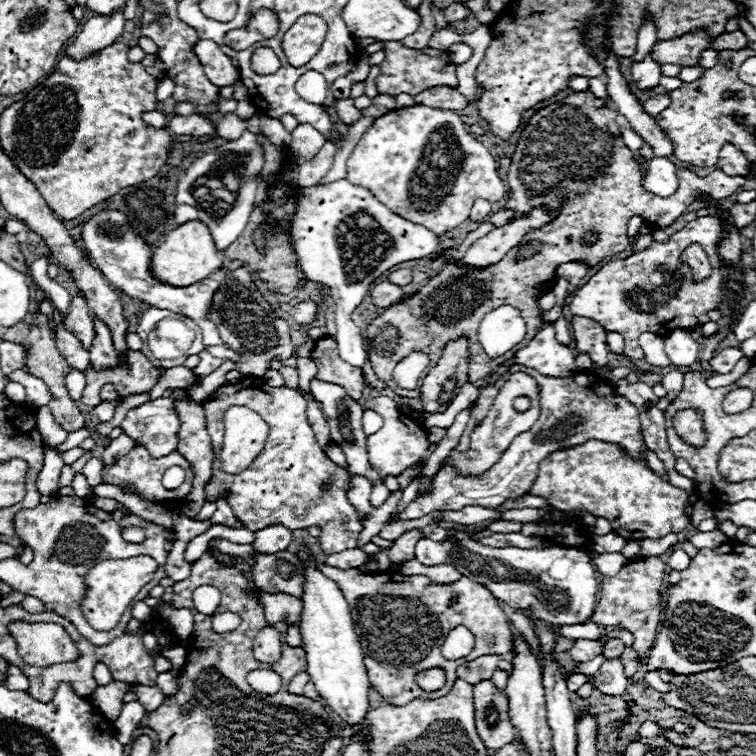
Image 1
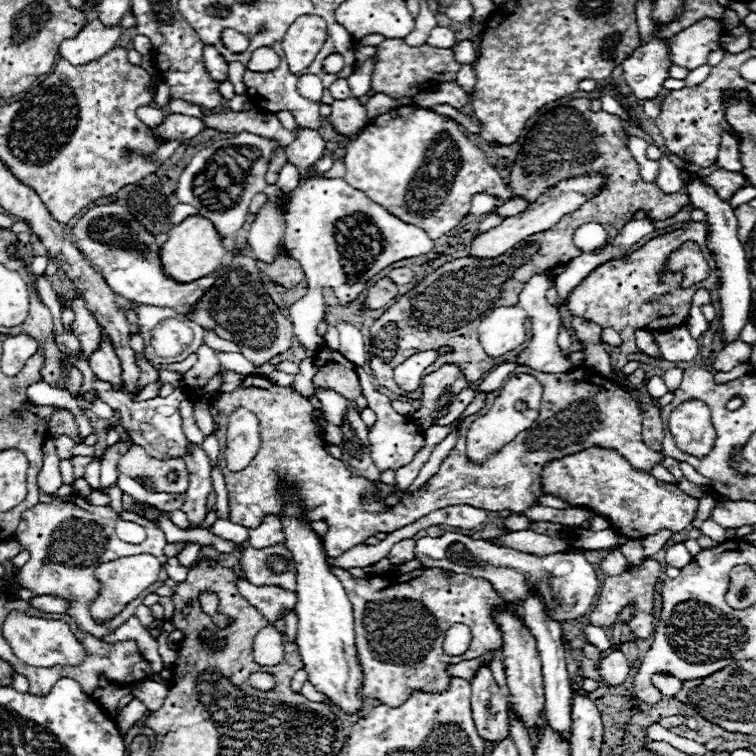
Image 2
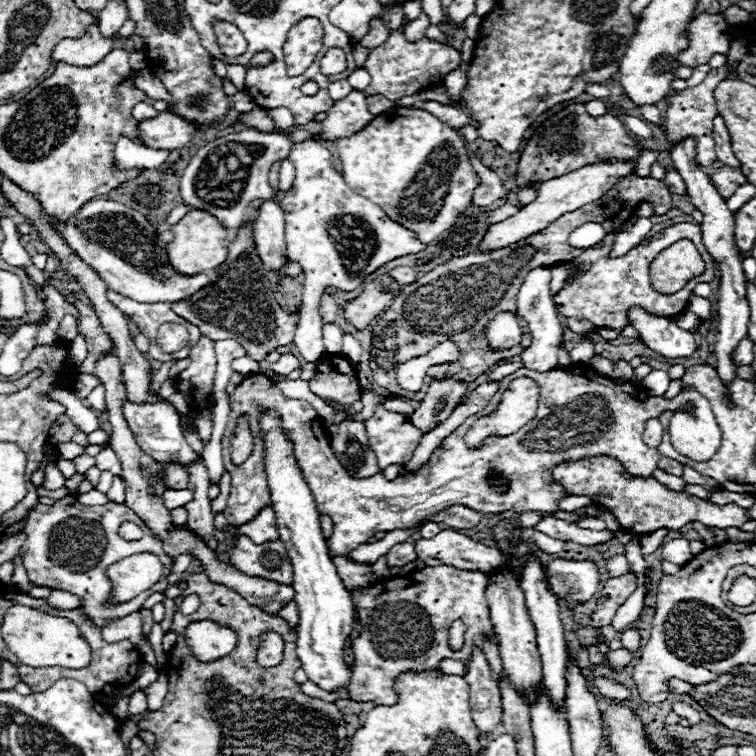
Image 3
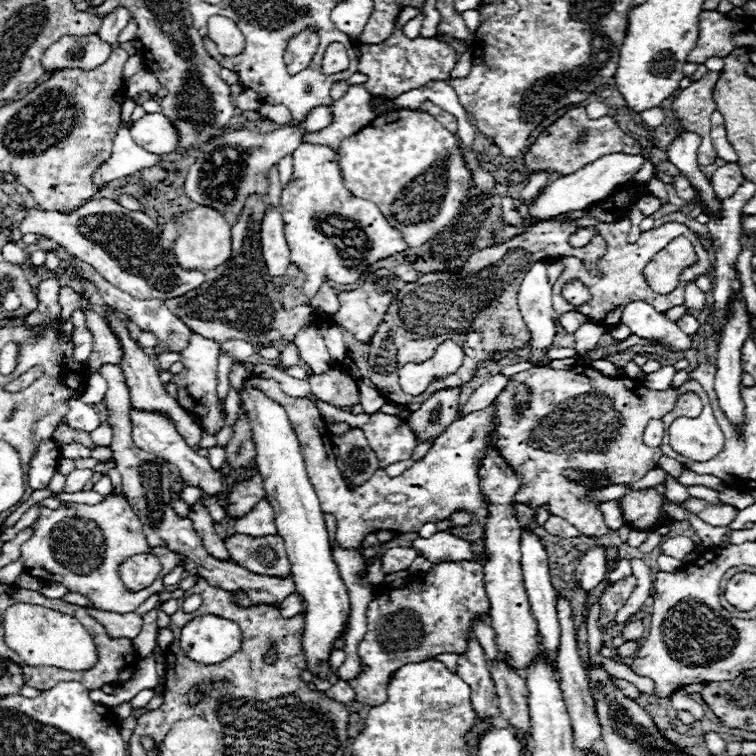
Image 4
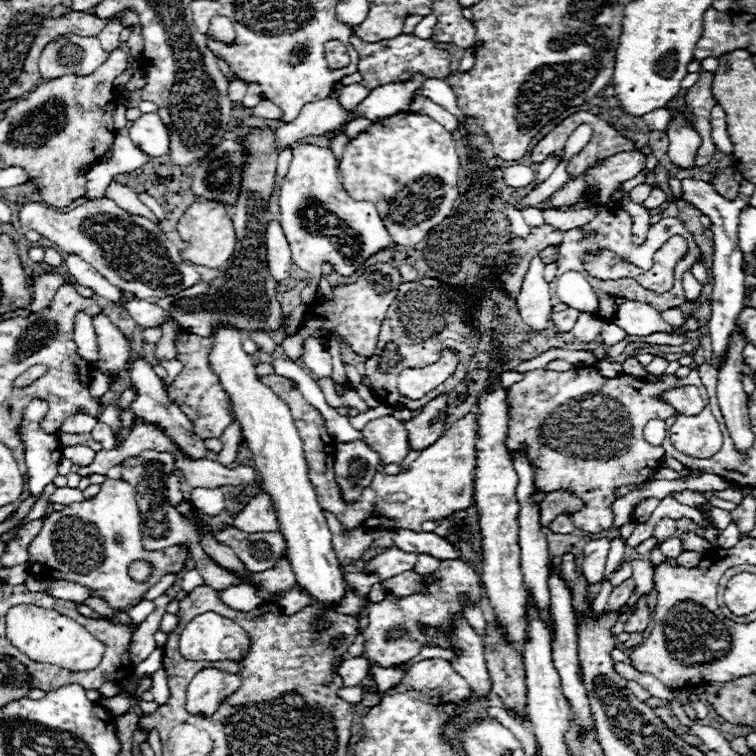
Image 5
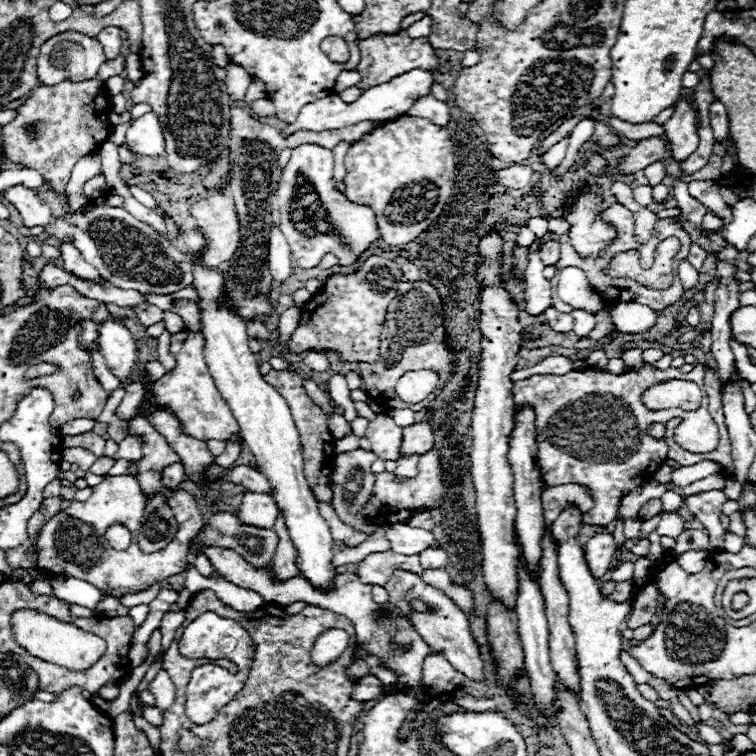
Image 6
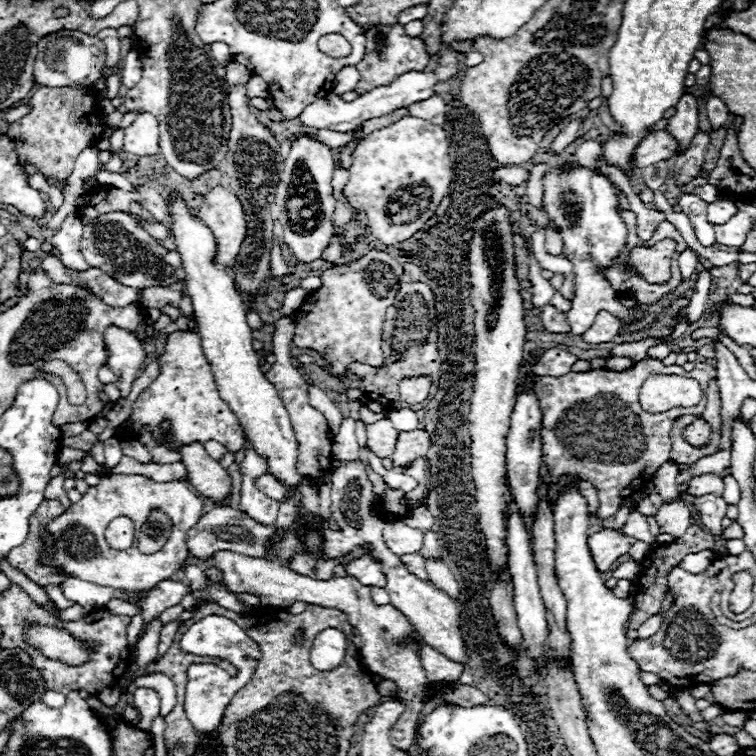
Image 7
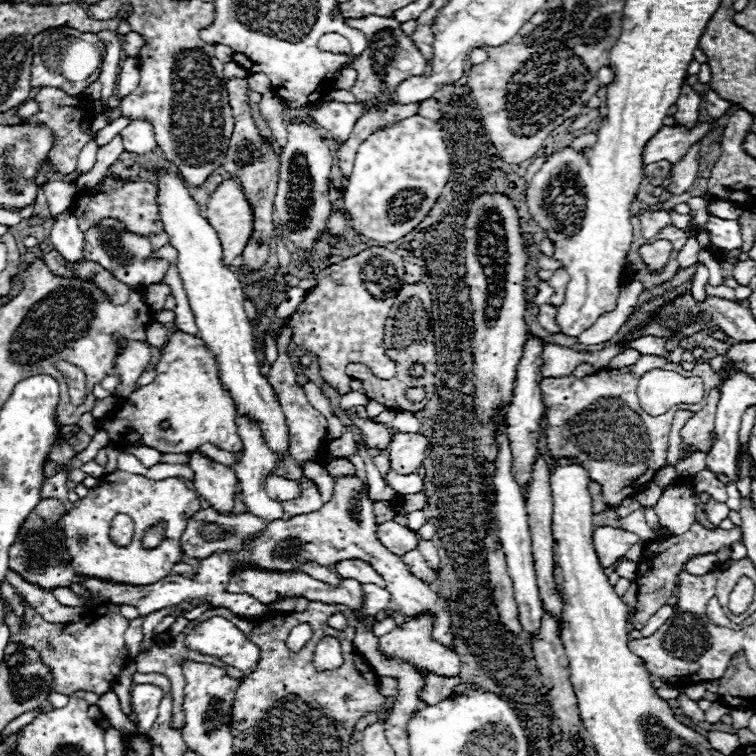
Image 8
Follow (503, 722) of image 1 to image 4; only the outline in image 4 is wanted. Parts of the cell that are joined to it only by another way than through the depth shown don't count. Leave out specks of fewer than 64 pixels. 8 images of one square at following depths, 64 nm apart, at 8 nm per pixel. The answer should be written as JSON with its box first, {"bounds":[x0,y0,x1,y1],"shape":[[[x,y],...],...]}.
{"bounds":[458,638,500,718],"shape":[[[468,638],[468,650],[458,660],[458,672],[460,678],[470,686],[472,690],[472,706],[480,718],[496,718],[500,716],[500,710],[494,706],[492,698],[494,692],[494,680],[488,670],[488,662],[484,656],[482,646],[478,640]]]}

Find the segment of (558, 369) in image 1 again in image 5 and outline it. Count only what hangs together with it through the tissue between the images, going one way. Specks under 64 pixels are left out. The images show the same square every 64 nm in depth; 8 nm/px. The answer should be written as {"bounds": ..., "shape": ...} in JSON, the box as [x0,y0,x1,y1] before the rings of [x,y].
{"bounds":[518,256,550,330],"shape":[[[536,256],[530,260],[530,268],[522,282],[522,290],[518,294],[518,306],[524,322],[534,330],[544,330],[550,326],[550,286],[544,280],[544,262]]]}

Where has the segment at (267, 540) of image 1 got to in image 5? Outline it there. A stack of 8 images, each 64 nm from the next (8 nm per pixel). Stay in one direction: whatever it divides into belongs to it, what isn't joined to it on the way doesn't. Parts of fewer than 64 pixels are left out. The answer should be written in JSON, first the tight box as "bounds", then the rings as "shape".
{"bounds":[234,492,278,532],"shape":[[[258,492],[256,496],[252,496],[236,514],[234,526],[244,532],[276,532],[278,520],[270,496],[266,492]]]}

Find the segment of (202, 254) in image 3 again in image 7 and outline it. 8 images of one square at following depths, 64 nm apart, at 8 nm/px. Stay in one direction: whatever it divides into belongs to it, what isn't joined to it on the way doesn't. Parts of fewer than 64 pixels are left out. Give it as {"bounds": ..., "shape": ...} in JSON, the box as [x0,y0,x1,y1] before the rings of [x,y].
{"bounds":[198,186,246,264],"shape":[[[224,186],[212,188],[198,210],[198,218],[212,230],[218,242],[218,264],[232,262],[246,236],[246,214],[240,198]]]}

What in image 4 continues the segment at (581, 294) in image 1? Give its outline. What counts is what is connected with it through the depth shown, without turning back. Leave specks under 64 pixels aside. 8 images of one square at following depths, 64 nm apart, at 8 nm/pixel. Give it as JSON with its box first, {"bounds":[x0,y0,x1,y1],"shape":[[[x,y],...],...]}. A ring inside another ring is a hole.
{"bounds":[552,218,710,326],"shape":[[[620,218],[616,222],[598,222],[592,226],[596,236],[602,236],[606,246],[608,246],[608,252],[606,256],[602,258],[600,262],[600,268],[604,270],[604,276],[602,278],[594,278],[590,276],[584,268],[582,268],[582,262],[574,256],[564,256],[564,260],[560,260],[564,264],[564,272],[560,274],[560,278],[556,280],[556,284],[552,286],[552,302],[554,302],[554,310],[558,314],[562,312],[568,312],[568,310],[574,310],[574,306],[570,306],[562,296],[560,296],[560,286],[564,280],[568,278],[580,278],[582,282],[588,284],[590,292],[592,292],[592,302],[586,304],[586,306],[580,306],[578,310],[588,316],[590,320],[598,322],[598,324],[604,324],[604,326],[618,326],[620,324],[620,314],[622,314],[622,308],[628,304],[628,302],[646,302],[650,306],[654,306],[658,312],[666,312],[668,308],[674,308],[674,306],[682,306],[684,304],[684,286],[688,280],[696,280],[698,274],[708,274],[710,272],[710,260],[708,260],[708,252],[702,248],[698,236],[686,226],[686,224],[680,224],[680,222],[664,222],[662,226],[658,228],[652,228],[648,232],[642,234],[642,238],[636,242],[636,244],[630,244],[626,242],[626,218]],[[676,236],[686,236],[692,246],[694,246],[694,252],[696,252],[696,264],[688,266],[682,274],[680,274],[680,280],[678,280],[678,286],[676,290],[672,290],[670,294],[656,294],[652,288],[648,288],[644,276],[642,276],[642,270],[644,266],[652,260],[652,256],[664,248],[664,244],[668,244],[668,240],[676,238]]]}

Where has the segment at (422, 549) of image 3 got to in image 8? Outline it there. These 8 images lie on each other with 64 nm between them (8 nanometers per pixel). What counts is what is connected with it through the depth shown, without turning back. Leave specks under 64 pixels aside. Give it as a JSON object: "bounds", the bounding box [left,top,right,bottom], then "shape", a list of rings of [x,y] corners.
{"bounds":[378,522,418,556],"shape":[[[384,522],[378,526],[378,538],[382,544],[393,554],[403,556],[416,548],[418,540],[412,530],[402,528],[396,522]]]}

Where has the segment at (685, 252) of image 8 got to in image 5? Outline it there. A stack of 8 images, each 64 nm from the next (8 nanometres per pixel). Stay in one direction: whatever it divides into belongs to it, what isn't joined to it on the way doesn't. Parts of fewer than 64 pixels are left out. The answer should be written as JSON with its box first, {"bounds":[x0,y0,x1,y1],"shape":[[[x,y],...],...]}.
{"bounds":[682,272,702,302],"shape":[[[684,272],[684,276],[682,276],[682,282],[684,282],[684,292],[686,292],[686,300],[690,300],[690,302],[698,300],[702,284],[700,284],[700,282],[698,282],[698,280],[694,278],[694,274],[692,274],[692,272]]]}

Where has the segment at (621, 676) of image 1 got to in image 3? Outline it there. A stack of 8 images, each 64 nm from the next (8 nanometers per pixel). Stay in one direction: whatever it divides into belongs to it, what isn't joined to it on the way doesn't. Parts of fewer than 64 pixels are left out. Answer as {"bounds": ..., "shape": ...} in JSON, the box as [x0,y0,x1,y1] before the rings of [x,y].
{"bounds":[606,648,634,668],"shape":[[[620,648],[620,650],[608,652],[606,658],[608,658],[608,666],[612,666],[612,668],[624,668],[634,658],[634,654],[630,650],[626,650],[626,648]]]}

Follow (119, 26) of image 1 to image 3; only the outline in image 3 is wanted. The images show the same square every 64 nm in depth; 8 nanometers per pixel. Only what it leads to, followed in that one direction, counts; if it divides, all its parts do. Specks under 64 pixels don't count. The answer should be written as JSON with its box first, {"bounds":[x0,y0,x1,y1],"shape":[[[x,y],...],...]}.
{"bounds":[52,26,114,66],"shape":[[[90,26],[82,38],[64,38],[52,50],[52,62],[64,62],[72,66],[92,66],[104,60],[112,52],[114,38],[104,38],[98,26]]]}

